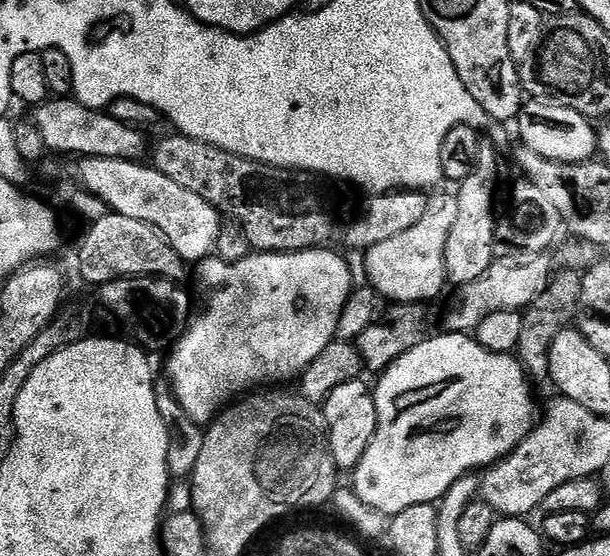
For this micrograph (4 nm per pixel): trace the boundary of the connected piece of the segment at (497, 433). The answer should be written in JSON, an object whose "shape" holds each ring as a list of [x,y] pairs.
{"shape":[[[444,331],[441,334],[441,337],[429,336],[422,343],[418,343],[418,347],[406,351],[406,355],[399,357],[390,368],[379,374],[380,382],[374,385],[378,427],[374,431],[374,439],[370,439],[370,447],[366,447],[366,455],[362,455],[362,459],[351,474],[351,477],[353,476],[351,484],[362,501],[381,515],[395,515],[406,511],[406,507],[414,507],[418,503],[430,505],[439,502],[440,498],[446,495],[446,491],[450,487],[454,487],[454,483],[458,483],[460,477],[475,474],[487,466],[495,465],[497,461],[501,461],[509,453],[514,452],[526,440],[538,421],[536,401],[532,398],[531,387],[528,386],[530,378],[524,372],[524,365],[519,356],[512,353],[495,353],[484,349],[476,342],[475,336],[467,333]]]}

